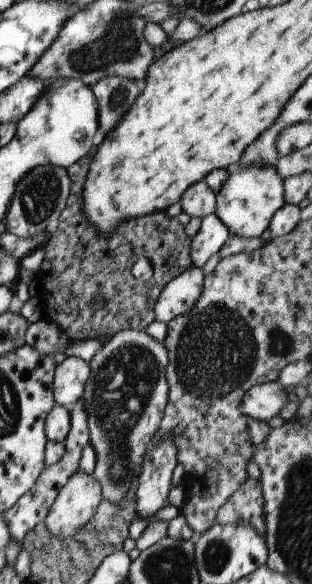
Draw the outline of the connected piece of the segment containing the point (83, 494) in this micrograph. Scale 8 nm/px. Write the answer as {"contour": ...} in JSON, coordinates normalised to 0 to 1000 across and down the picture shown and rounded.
{"contour":[[[244,807],[202,837],[192,837],[189,851],[167,865],[157,882],[144,890],[151,906],[170,918],[224,921],[247,908],[256,908],[308,878],[327,860],[324,827],[298,813]]]}

